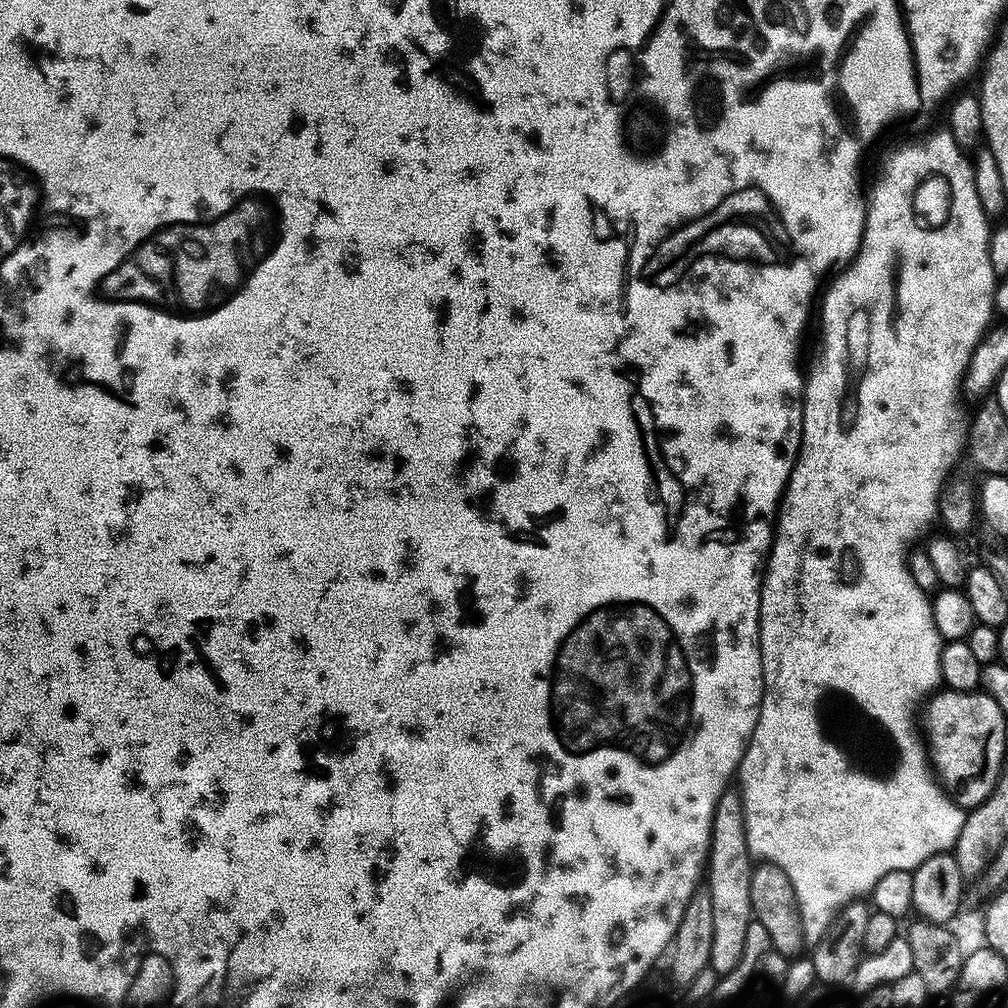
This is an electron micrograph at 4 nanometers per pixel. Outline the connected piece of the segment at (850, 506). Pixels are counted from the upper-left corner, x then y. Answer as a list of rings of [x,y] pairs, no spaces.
[[[942,130],[942,132],[932,132],[929,136],[922,137],[921,140],[912,140],[909,144],[894,149],[885,158],[884,165],[880,168],[880,177],[877,178],[876,185],[872,188],[872,196],[870,192],[866,200],[864,241],[860,244],[860,251],[856,253],[855,260],[835,277],[837,280],[829,286],[828,293],[824,296],[824,305],[820,308],[820,353],[817,354],[812,369],[807,369],[804,382],[804,432],[800,436],[800,455],[796,457],[796,465],[792,468],[788,484],[784,487],[784,494],[780,498],[778,511],[774,517],[772,547],[766,557],[766,567],[763,569],[760,581],[760,657],[762,658],[762,670],[764,671],[764,697],[760,703],[760,717],[756,723],[756,729],[752,731],[752,737],[748,740],[748,749],[744,752],[744,757],[740,759],[738,769],[738,784],[740,780],[741,786],[739,785],[739,787],[742,789],[744,797],[744,829],[748,839],[748,851],[752,853],[753,857],[769,864],[777,864],[790,878],[790,882],[794,886],[796,901],[800,907],[800,923],[804,929],[804,938],[812,946],[817,945],[825,937],[837,912],[846,907],[849,902],[871,893],[873,886],[878,882],[878,878],[882,878],[882,874],[886,874],[890,870],[912,872],[922,862],[926,862],[926,858],[930,858],[939,852],[955,849],[956,840],[960,836],[966,815],[965,809],[955,804],[951,797],[937,784],[934,779],[933,769],[930,767],[930,761],[926,755],[925,745],[922,743],[918,732],[918,737],[916,737],[916,732],[912,729],[912,711],[915,710],[916,703],[918,703],[918,708],[921,701],[929,694],[935,693],[941,683],[940,650],[942,637],[934,626],[932,601],[929,593],[924,592],[916,585],[906,561],[906,553],[910,548],[908,543],[919,532],[926,531],[931,526],[932,520],[934,524],[937,519],[942,489],[950,476],[948,471],[951,470],[956,455],[959,452],[961,455],[962,440],[961,437],[960,440],[956,437],[956,420],[952,417],[952,411],[956,408],[956,392],[958,396],[962,388],[964,371],[968,368],[974,350],[989,331],[990,325],[993,323],[992,316],[994,317],[994,294],[996,293],[998,277],[996,271],[992,269],[990,254],[988,253],[988,237],[990,235],[988,220],[990,220],[990,216],[989,213],[985,212],[982,202],[978,198],[978,190],[974,186],[972,161],[967,155],[965,157],[964,155],[966,155],[965,149],[960,147],[951,133],[948,130]]]

